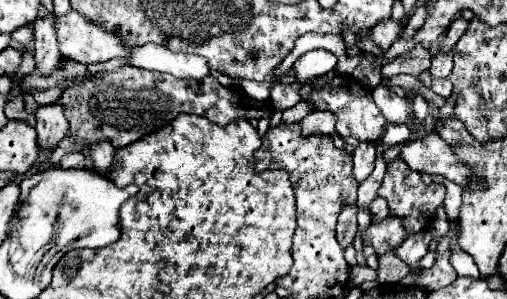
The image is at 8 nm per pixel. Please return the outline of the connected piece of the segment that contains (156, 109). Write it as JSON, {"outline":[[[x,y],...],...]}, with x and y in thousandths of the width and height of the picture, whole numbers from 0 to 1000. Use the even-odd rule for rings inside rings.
{"outline":[[[296,241],[296,334],[276,334],[272,321],[241,334],[209,334],[178,321],[174,308],[166,308],[166,281],[154,281],[126,301],[122,348],[126,348],[126,388],[138,408],[138,448],[122,462],[118,482],[95,515],[95,542],[103,555],[110,555],[126,515],[154,508],[170,482],[189,482],[197,468],[213,468],[225,495],[252,488],[264,468],[320,428],[327,408],[343,401],[355,375],[406,388],[410,401],[434,421],[446,421],[465,395],[493,401],[521,388],[521,375],[509,368],[509,341],[497,341],[473,294],[442,294],[422,254],[406,254],[398,268],[367,268],[320,241]]]}

